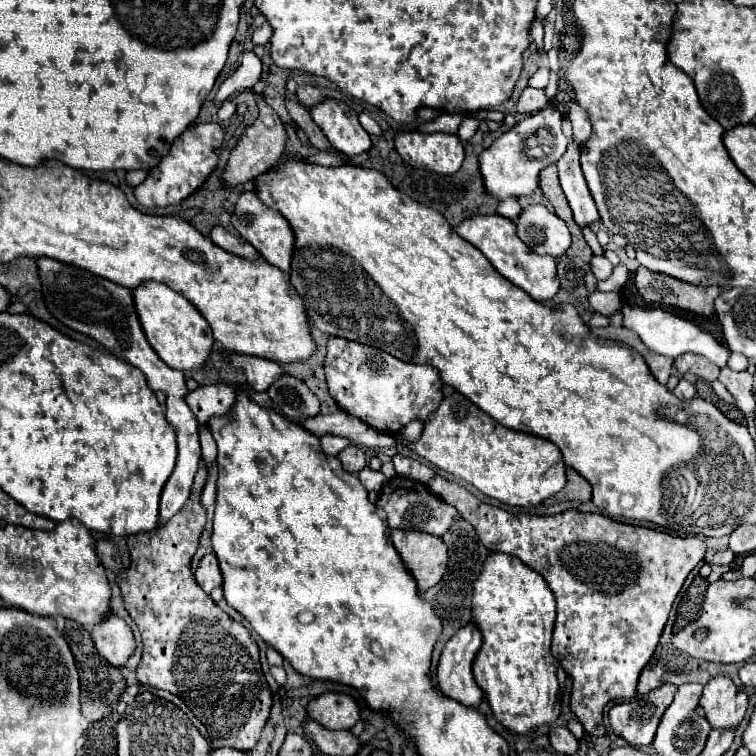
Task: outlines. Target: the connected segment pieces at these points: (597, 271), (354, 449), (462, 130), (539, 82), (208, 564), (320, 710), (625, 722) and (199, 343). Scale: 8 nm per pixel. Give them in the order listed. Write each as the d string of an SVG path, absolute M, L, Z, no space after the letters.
M592 256L592 262L590 262L590 266L592 266L592 272L594 272L594 276L598 278L598 280L606 280L606 278L610 278L612 276L612 270L614 270L614 266L608 262L608 258L604 258L604 256Z
M348 446L338 454L344 470L348 472L360 472L366 466L366 454L362 448L358 446Z
M466 115L462 124L458 128L457 135L462 141L469 141L476 133L481 121L471 115Z
M548 68L536 70L536 74L530 78L530 86L532 86L532 88L546 88L546 84L548 84L548 74L550 74Z
M206 554L206 556L200 560L194 576L196 576L198 586L200 586L206 594L210 594L214 588L218 588L218 586L222 584L222 574L220 574L220 568L218 568L216 554Z
M326 692L310 702L308 714L328 730L350 730L360 720L360 706L350 694Z
M664 684L644 698L632 698L624 704L612 706L608 716L614 734L636 746L650 746L662 714L674 700L674 692L676 686Z
M147 281L144 286L136 286L136 290L132 290L132 298L150 346L170 368L196 370L204 366L214 346L212 330L202 314L184 296L176 294L160 282Z

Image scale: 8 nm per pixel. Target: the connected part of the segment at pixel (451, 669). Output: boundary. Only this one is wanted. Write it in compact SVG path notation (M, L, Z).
M466 624L462 630L458 630L458 634L454 634L446 642L442 656L440 656L440 664L436 668L436 680L438 680L440 692L446 698L456 700L468 708L478 708L484 698L484 692L478 688L478 684L474 682L474 676L472 676L472 660L474 660L476 652L480 650L480 646L482 646L480 632L474 628L474 624Z

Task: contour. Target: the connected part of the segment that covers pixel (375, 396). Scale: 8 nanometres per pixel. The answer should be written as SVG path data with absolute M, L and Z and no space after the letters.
M328 338L326 384L336 404L380 432L398 432L412 420L426 420L442 400L442 382L432 366L402 362L374 346L346 338Z

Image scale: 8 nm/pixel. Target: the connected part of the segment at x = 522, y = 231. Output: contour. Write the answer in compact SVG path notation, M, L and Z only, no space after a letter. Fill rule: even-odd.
M534 204L522 210L516 220L518 238L536 254L562 256L570 248L570 232L562 218L552 214L546 206Z

